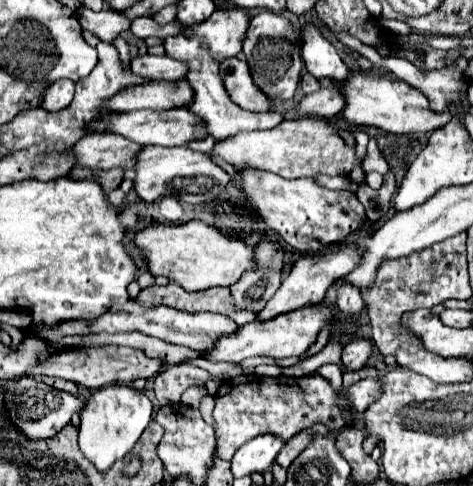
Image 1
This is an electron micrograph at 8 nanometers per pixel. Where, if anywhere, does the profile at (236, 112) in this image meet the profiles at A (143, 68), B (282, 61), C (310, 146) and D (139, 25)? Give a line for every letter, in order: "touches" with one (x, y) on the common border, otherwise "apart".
A: touches (179, 61)
B: touches (245, 34)
C: touches (250, 130)
D: touches (173, 34)

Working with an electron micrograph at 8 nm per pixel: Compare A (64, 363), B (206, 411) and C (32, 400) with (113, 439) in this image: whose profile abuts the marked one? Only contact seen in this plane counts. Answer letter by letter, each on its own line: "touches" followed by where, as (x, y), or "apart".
A: touches (112, 384)
B: apart
C: touches (83, 407)

